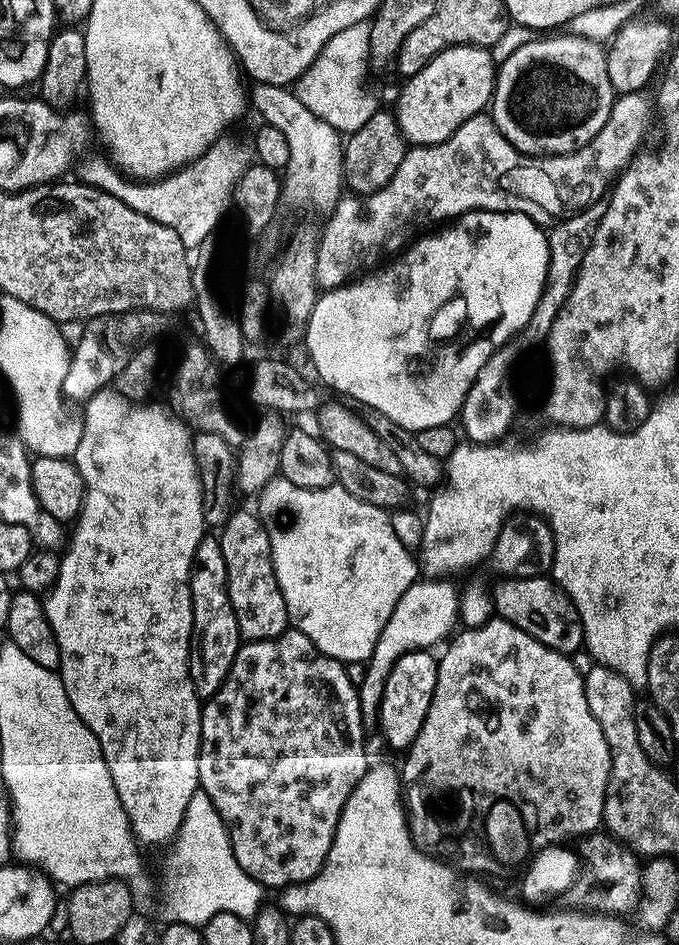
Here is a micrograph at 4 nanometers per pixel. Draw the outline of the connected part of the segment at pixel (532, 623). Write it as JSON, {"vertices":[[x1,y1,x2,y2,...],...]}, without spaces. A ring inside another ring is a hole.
{"vertices":[[520,574,515,578,504,578,491,593,494,612,499,619,518,626,526,634,530,634,538,642,556,652,571,654,581,651,584,642,582,622,578,618,578,610,566,593,561,592,555,580,544,576,528,576]]}

